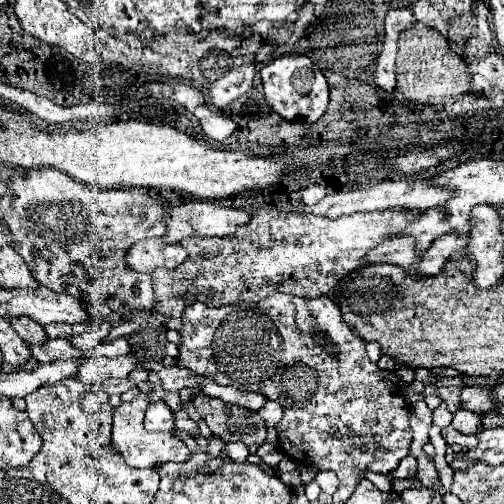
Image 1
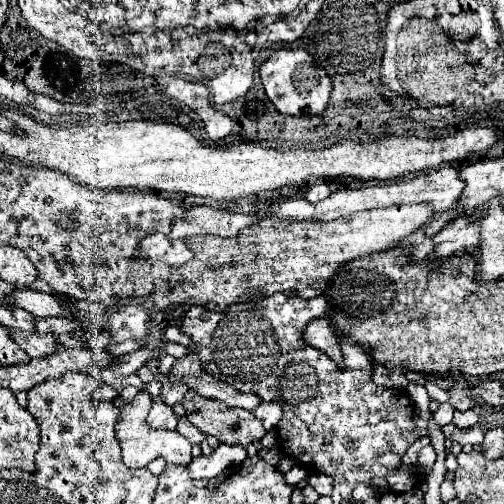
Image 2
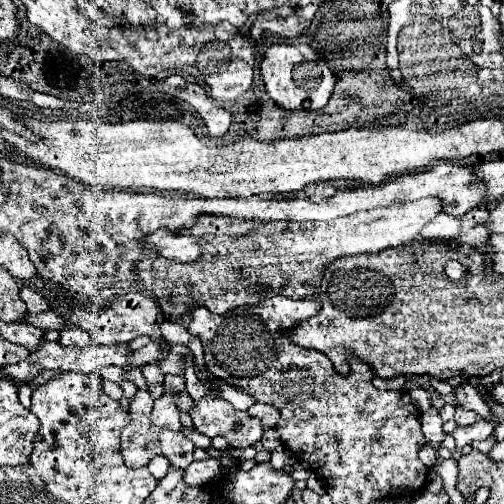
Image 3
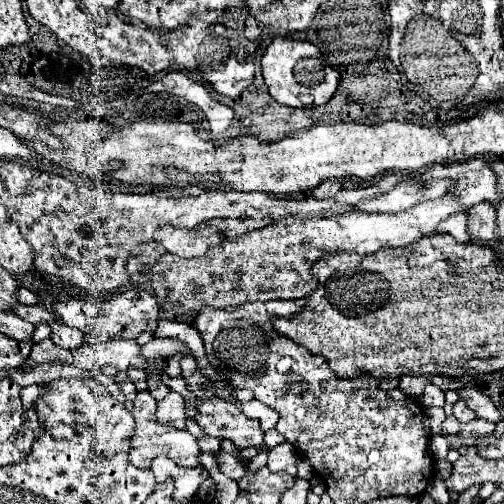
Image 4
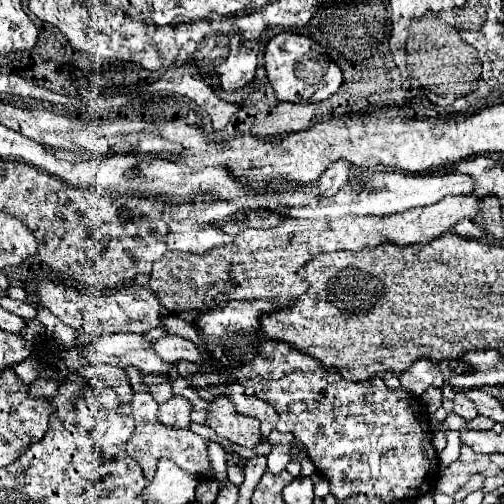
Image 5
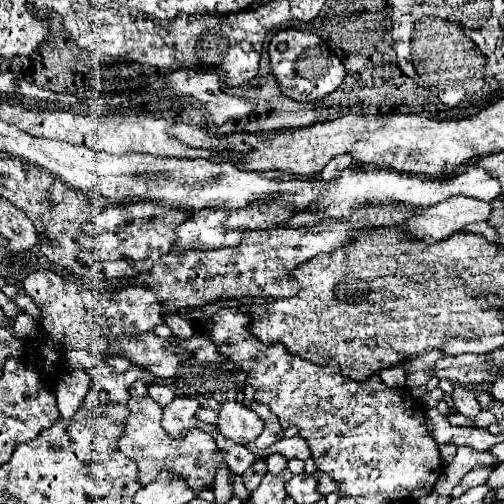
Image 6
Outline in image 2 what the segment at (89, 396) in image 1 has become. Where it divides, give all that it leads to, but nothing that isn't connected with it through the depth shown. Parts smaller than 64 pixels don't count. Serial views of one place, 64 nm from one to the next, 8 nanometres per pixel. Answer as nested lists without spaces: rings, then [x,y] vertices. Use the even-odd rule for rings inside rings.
[[[104,384],[102,388],[98,388],[98,390],[92,394],[92,400],[94,400],[94,402],[98,402],[98,400],[114,400],[116,396],[118,396],[118,392],[116,392],[112,386]]]

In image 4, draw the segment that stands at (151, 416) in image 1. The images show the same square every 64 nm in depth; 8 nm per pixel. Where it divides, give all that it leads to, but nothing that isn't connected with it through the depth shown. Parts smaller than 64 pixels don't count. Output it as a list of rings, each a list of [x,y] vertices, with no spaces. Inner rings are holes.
[[[168,392],[164,400],[158,402],[156,410],[156,420],[160,424],[168,424],[174,428],[184,428],[186,426],[186,412],[184,412],[184,398],[176,392]]]

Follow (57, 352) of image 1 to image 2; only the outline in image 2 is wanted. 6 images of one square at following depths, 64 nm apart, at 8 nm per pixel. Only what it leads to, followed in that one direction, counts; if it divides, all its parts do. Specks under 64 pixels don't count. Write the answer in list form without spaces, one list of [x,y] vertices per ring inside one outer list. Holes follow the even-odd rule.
[[[8,328],[8,334],[16,344],[30,356],[46,356],[52,354],[56,348],[56,340],[52,334],[38,334],[38,332],[16,332],[16,328]]]

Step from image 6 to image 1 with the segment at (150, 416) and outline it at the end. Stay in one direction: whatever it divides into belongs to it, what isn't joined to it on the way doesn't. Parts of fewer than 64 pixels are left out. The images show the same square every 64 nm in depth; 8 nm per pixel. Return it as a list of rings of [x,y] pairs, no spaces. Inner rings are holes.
[[[140,394],[136,400],[120,404],[114,412],[114,430],[112,430],[112,444],[114,450],[130,464],[132,468],[150,468],[156,462],[184,462],[190,456],[188,446],[176,438],[172,432],[148,432],[144,428],[144,414],[148,408],[148,394]]]

